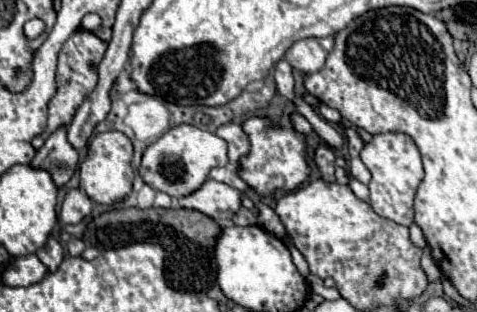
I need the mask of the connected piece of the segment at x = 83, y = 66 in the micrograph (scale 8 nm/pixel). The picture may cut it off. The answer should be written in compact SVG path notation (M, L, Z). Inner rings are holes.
M74 31L70 35L70 39L64 43L60 55L58 55L58 75L56 75L56 81L58 81L58 91L56 91L56 97L52 99L52 103L48 105L48 125L46 125L46 131L32 139L32 145L38 149L42 147L42 143L60 127L64 125L70 125L72 117L74 117L74 111L82 105L82 101L86 99L86 95L90 95L90 91L96 87L96 81L98 81L98 75L96 75L96 67L106 51L106 43L100 41L94 33L88 33L88 31Z

